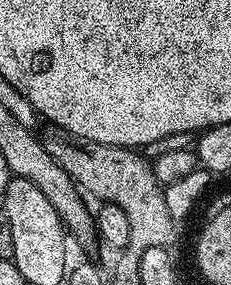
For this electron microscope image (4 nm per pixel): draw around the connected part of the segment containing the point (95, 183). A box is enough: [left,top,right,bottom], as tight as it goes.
[39,123,175,253]

